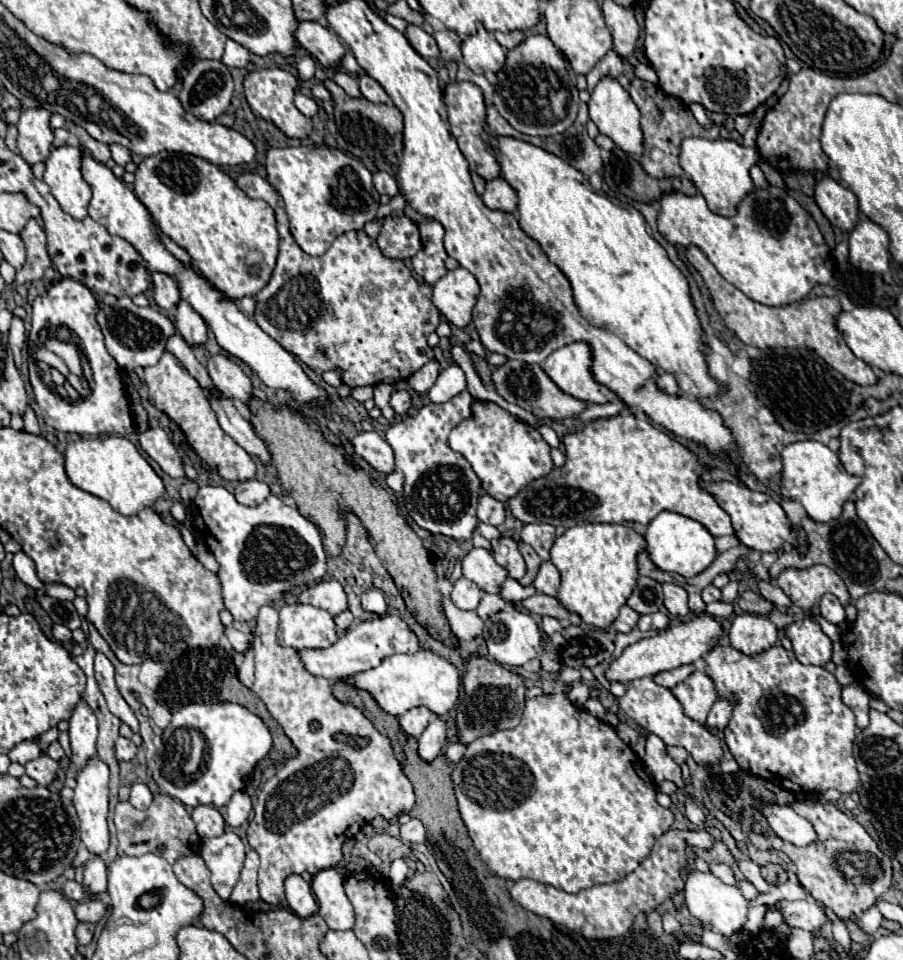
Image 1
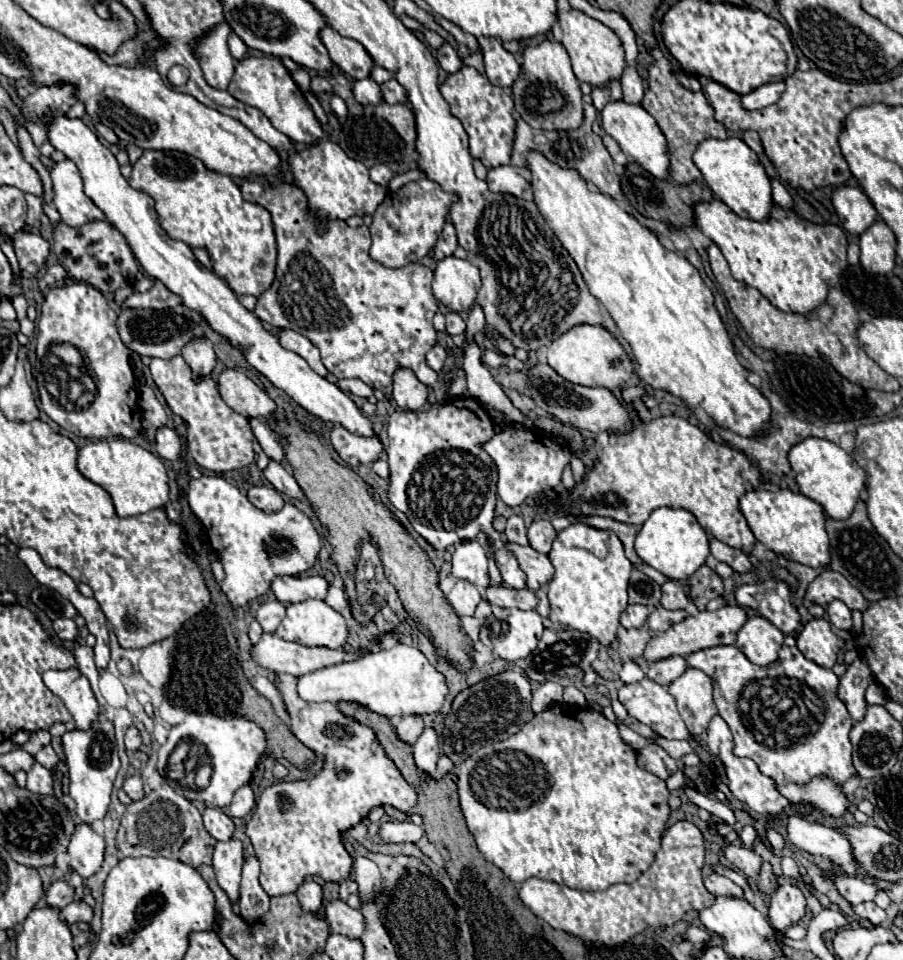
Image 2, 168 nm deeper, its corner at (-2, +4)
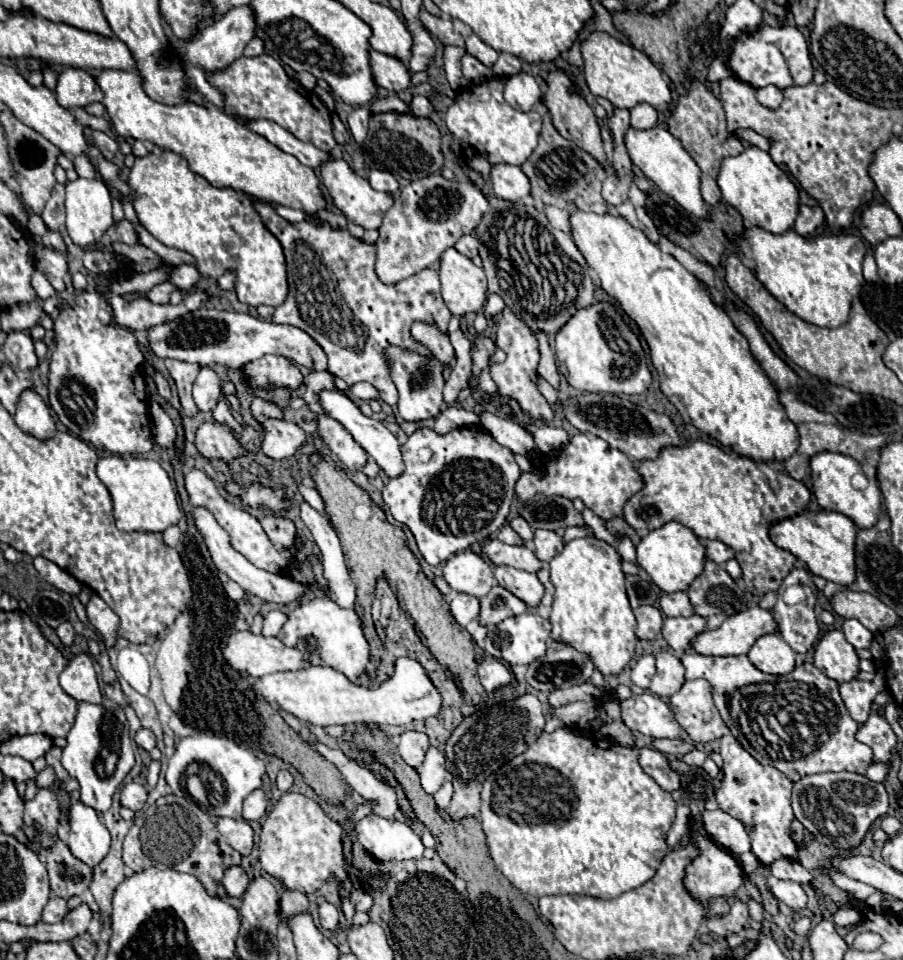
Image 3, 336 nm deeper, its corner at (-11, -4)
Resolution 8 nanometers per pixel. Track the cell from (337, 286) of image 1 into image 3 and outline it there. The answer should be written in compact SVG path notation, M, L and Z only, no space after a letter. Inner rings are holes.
M254 202L254 208L260 214L264 226L282 244L286 264L288 264L290 292L288 292L286 302L276 308L272 320L278 324L290 324L296 328L302 328L304 332L308 332L324 348L324 352L328 356L328 372L330 374L342 378L348 386L352 386L356 382L370 382L380 392L380 398L386 404L394 406L398 402L398 392L390 378L390 372L388 372L390 368L388 368L388 362L386 362L382 350L388 348L390 344L394 344L394 346L402 346L402 348L414 350L418 354L430 356L430 350L410 336L410 324L416 320L436 322L438 328L442 332L446 332L446 326L448 326L448 320L452 314L440 296L438 272L434 268L426 268L426 270L418 272L416 276L410 276L394 286L386 286L378 280L378 276L374 272L376 246L350 236L346 230L334 230L328 222L324 222L320 226L314 226L310 222L292 224L292 222L280 218L276 214L274 206L266 204L266 202Z

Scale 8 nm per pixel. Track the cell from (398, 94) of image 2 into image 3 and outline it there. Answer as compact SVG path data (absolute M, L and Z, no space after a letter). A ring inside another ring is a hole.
M418 94L412 98L410 108L414 110L414 116L424 116L424 118L428 118L430 112L432 112L432 104L430 104L430 100L428 100L426 96L418 96Z

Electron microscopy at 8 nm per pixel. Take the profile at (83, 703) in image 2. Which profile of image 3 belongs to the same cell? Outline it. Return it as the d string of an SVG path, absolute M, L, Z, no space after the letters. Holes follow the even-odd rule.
M78 652L64 672L60 674L60 686L64 688L66 694L76 698L78 702L92 702L100 704L102 702L102 692L98 688L92 656L88 652Z

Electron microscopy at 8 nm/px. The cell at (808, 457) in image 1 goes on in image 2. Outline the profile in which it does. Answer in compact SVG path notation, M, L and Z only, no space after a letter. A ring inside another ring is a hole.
M807 438L807 440L801 440L799 444L795 444L791 448L789 464L791 464L793 472L795 472L795 482L799 484L801 494L805 494L807 498L811 498L817 504L821 504L823 512L829 518L845 520L853 512L853 506L855 506L855 502L859 498L859 492L865 488L865 470L845 450L841 450L837 444L833 444L829 440L823 440L823 438Z

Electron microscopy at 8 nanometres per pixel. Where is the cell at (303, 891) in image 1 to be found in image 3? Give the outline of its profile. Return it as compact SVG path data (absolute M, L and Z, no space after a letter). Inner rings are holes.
M322 902L322 904L318 906L318 914L320 914L320 924L322 924L322 928L326 928L326 930L330 930L330 932L334 932L334 930L340 928L342 914L340 914L340 910L338 910L334 904Z

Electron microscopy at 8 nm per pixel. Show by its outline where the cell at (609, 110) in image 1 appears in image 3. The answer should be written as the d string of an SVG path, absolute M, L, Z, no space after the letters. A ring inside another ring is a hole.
M630 128L626 134L626 148L632 158L632 162L644 172L646 178L650 178L664 194L672 196L686 212L698 216L698 218L708 218L708 204L704 202L700 194L700 168L692 160L692 156L682 148L680 140L674 138L668 130L664 128L650 128L650 130L634 130Z

